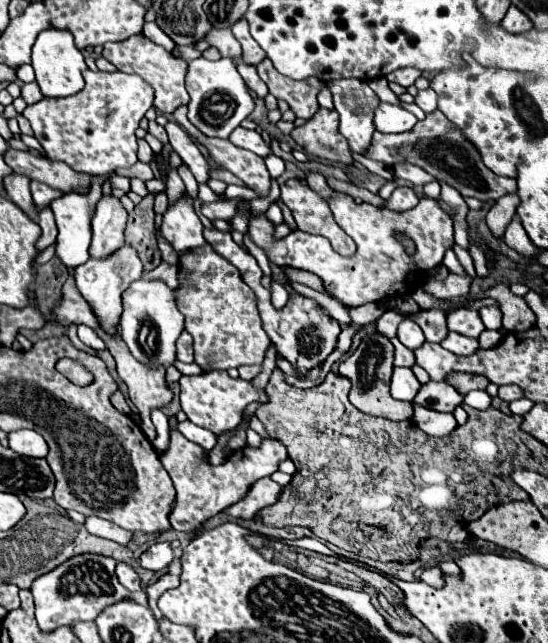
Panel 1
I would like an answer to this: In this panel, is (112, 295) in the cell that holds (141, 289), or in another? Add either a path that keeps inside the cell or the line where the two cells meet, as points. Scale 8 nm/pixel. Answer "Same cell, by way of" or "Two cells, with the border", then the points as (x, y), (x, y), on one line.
Two cells, with the border (118, 338), (123, 312), (122, 296), (130, 287), (130, 284), (141, 279)

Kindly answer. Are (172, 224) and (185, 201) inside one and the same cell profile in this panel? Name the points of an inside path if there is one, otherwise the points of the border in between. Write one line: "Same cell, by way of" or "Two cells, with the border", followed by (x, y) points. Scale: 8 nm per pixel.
Same cell, by way of (176, 214)

